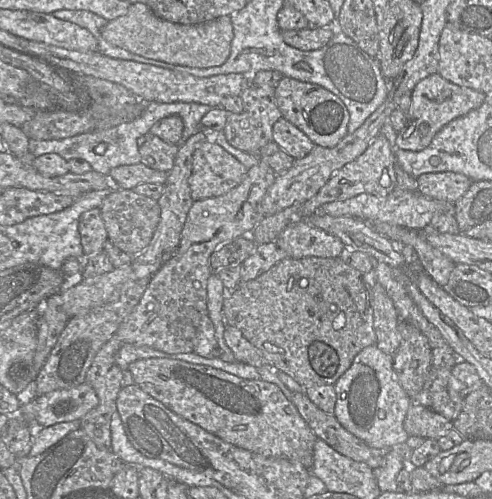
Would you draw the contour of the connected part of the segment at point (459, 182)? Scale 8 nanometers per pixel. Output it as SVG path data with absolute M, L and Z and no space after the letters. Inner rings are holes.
M430 172L416 178L417 191L434 200L455 203L469 189L473 180L456 172Z

